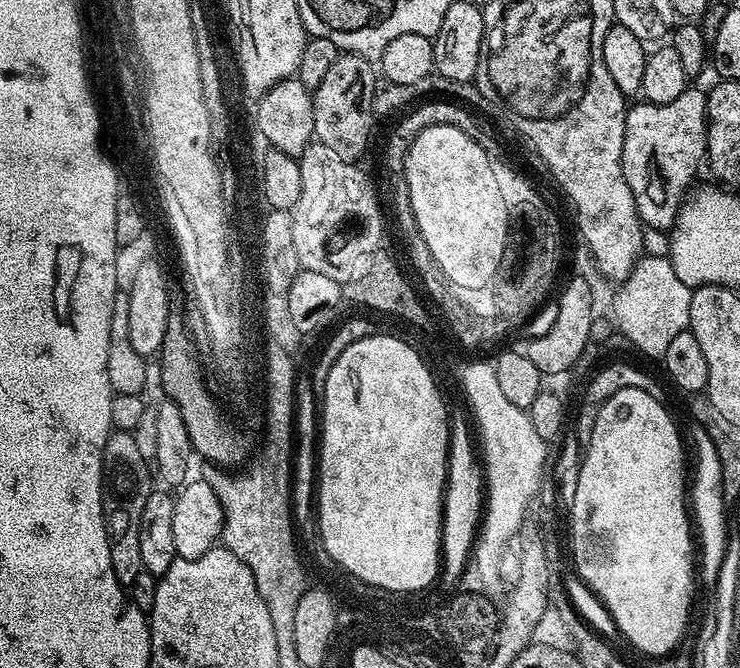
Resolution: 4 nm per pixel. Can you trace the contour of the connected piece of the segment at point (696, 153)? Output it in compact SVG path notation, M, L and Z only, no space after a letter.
M689 86L674 102L650 104L639 102L631 105L627 113L628 131L622 142L622 178L626 178L626 186L630 186L630 194L634 194L634 206L641 221L649 229L669 229L675 223L682 199L685 197L684 186L691 180L700 159L705 159L708 150L708 98L705 89Z

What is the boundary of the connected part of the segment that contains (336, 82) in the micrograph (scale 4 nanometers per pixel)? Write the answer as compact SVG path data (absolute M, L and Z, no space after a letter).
M343 53L330 66L319 86L313 91L315 139L334 150L340 158L356 162L372 140L372 103L378 81L371 63L352 53Z

